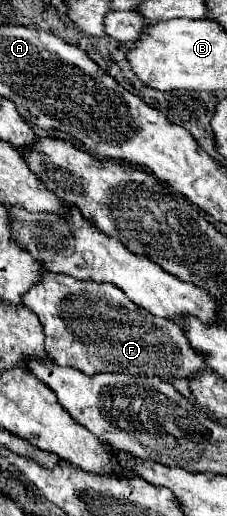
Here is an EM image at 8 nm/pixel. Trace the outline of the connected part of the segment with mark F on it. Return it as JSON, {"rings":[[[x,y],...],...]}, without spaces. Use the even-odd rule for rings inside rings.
{"rings":[[[43,272],[43,280],[23,296],[23,306],[33,310],[43,324],[45,350],[51,358],[85,374],[127,372],[171,380],[207,368],[205,358],[191,348],[177,322],[153,316],[113,284],[77,282],[71,276]]]}

